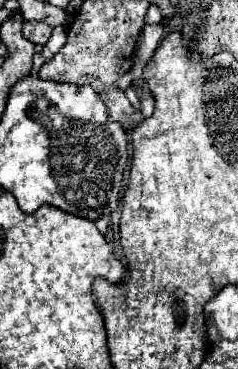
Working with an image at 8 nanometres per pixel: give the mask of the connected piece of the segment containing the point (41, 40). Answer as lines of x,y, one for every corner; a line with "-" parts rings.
25,22
23,24
23,36
33,44
45,46
49,36
51,36
51,28
45,22

